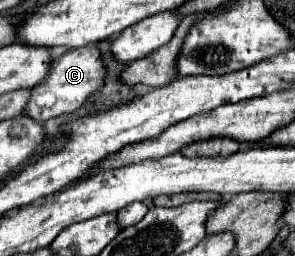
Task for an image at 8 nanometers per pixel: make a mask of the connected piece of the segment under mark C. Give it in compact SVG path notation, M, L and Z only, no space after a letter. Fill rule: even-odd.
M95 45L67 51L65 55L53 61L49 75L33 89L25 113L41 123L45 123L51 117L71 113L79 109L85 101L89 101L95 95L95 91L99 91L105 85L105 75L107 75L107 67L101 59L101 51Z

